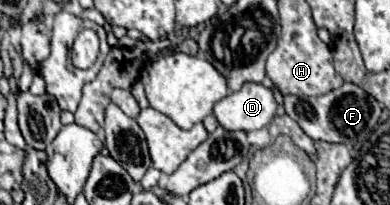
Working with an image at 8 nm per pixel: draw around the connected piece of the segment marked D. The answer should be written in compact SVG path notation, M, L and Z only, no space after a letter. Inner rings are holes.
M246 82L238 92L230 92L214 106L218 124L230 130L258 130L272 122L276 114L274 92L262 84Z

